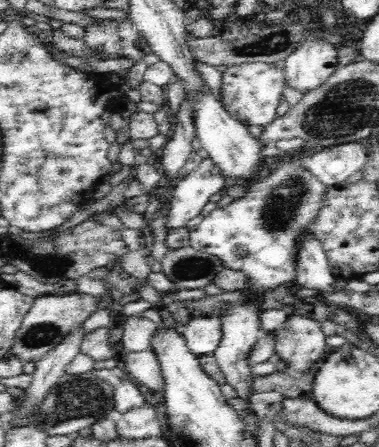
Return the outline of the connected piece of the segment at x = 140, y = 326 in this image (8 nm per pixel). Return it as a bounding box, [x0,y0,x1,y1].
[123,316,160,353]

